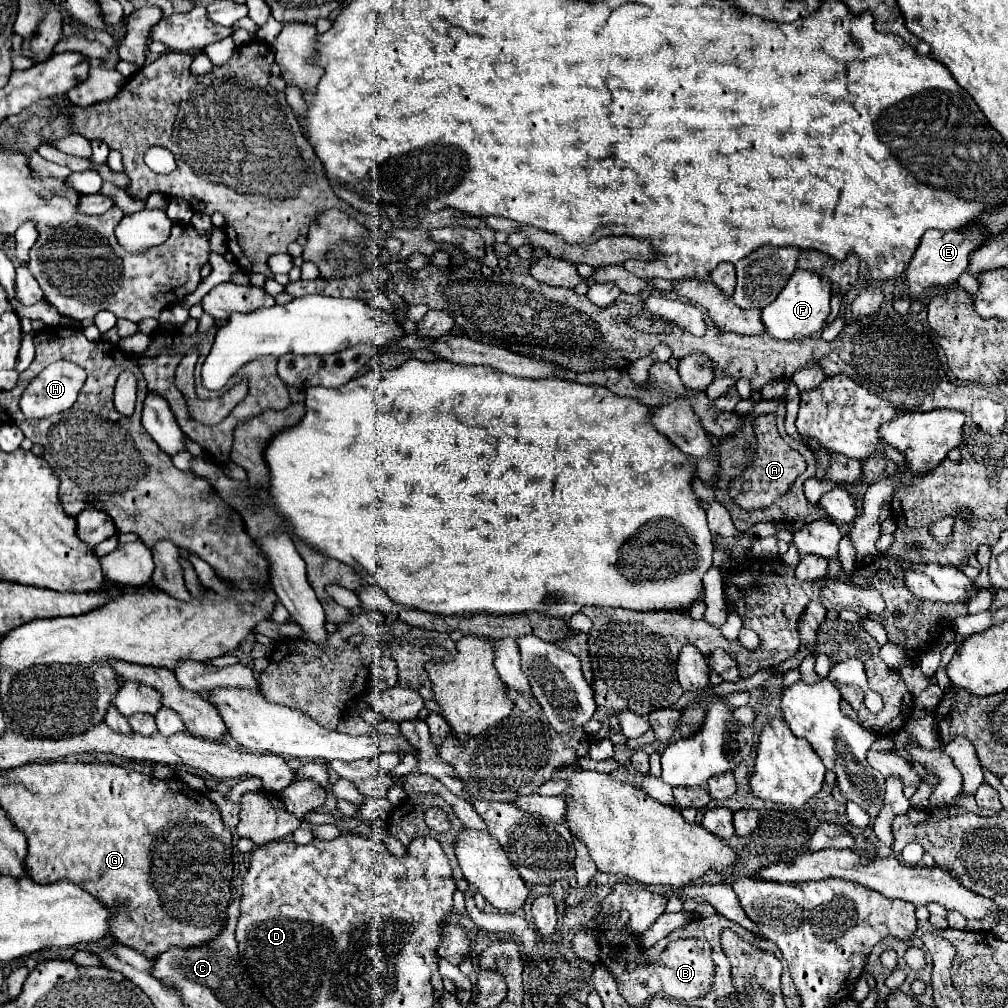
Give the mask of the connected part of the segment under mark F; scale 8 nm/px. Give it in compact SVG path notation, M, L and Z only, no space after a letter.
M795 270L787 286L781 290L775 302L763 308L763 324L769 336L775 340L801 340L819 332L825 326L829 316L831 302L831 284L825 276L819 276L811 270Z

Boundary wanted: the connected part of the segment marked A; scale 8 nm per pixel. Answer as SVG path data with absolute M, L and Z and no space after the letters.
M761 414L753 420L753 432L757 436L757 452L753 456L751 466L731 482L729 494L745 510L751 511L771 506L773 498L781 498L783 494L787 494L793 482L797 480L797 476L801 476L805 470L805 458L797 450L789 448L787 442L779 436L776 420L775 414Z

